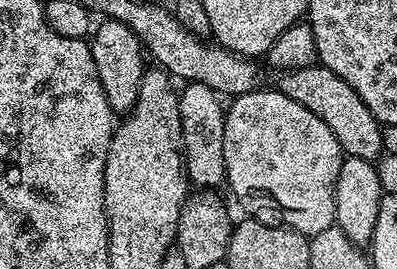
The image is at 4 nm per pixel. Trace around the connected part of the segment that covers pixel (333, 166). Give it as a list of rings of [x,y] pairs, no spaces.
[[[275,87],[253,89],[250,93],[231,98],[230,104],[224,115],[222,131],[224,176],[227,188],[232,188],[237,203],[248,212],[245,214],[251,220],[283,225],[285,229],[293,229],[309,238],[318,235],[318,231],[333,228],[338,171],[345,159],[338,139],[334,139],[334,131],[330,131],[314,111],[306,111],[302,103],[294,103],[294,99],[282,95]]]

